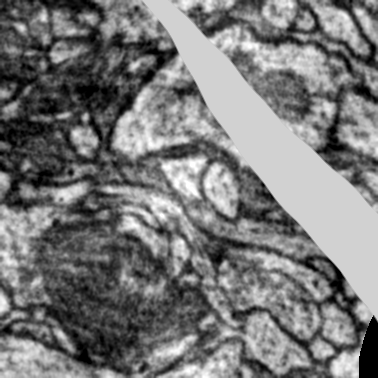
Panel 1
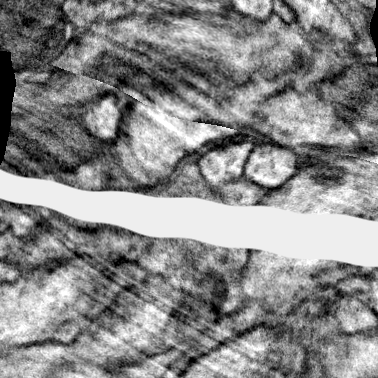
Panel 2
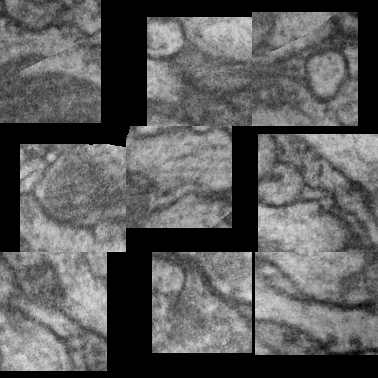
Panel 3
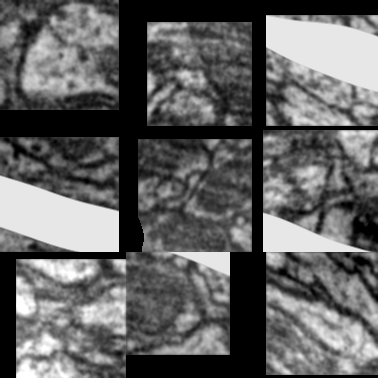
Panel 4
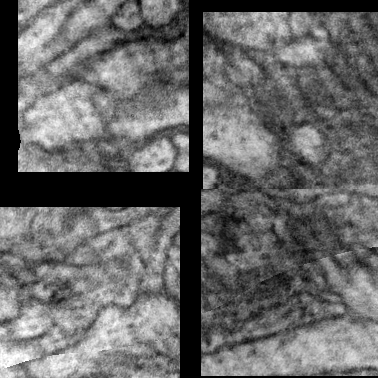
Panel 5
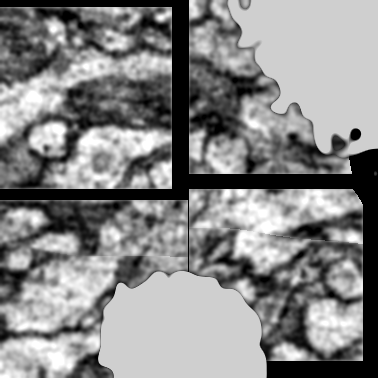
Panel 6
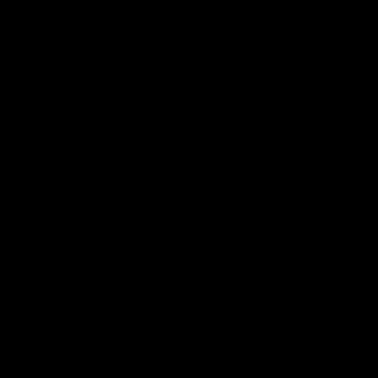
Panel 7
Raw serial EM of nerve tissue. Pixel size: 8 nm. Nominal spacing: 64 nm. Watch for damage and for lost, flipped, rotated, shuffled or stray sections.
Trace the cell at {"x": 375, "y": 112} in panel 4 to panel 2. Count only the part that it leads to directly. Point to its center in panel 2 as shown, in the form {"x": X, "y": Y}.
{"x": 323, "y": 327}

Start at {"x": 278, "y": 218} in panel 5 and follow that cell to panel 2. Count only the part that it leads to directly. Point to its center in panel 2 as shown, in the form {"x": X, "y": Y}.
{"x": 128, "y": 273}

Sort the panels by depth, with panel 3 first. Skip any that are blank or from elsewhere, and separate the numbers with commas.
3, 6, 2, 5, 1, 4

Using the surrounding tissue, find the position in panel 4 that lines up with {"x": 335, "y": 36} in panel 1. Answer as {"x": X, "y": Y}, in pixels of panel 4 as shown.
{"x": 347, "y": 299}

